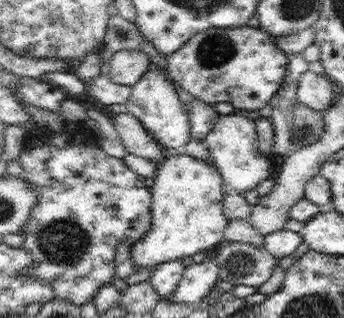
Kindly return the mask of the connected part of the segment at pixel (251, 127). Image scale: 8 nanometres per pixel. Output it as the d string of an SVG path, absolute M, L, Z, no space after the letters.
M244 111L225 114L219 118L215 129L206 137L214 163L224 175L227 187L239 193L259 187L265 179L277 176L280 161L261 149L260 129L257 119L245 115Z

